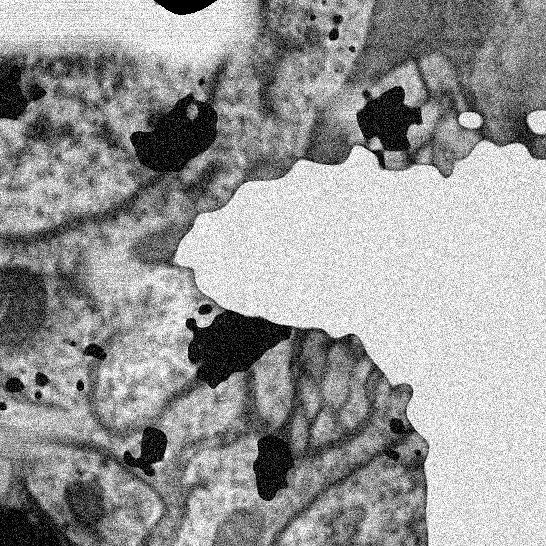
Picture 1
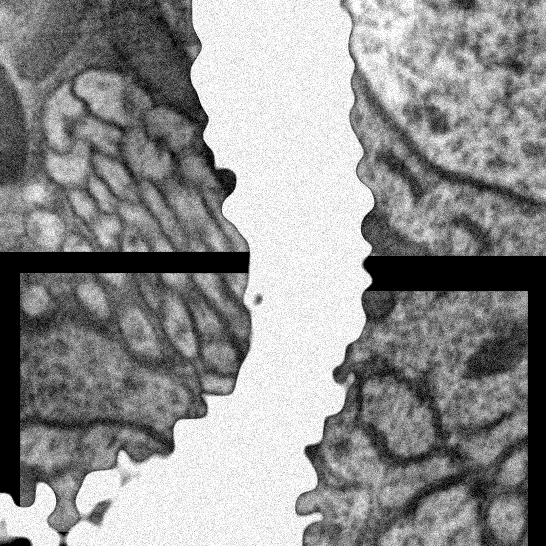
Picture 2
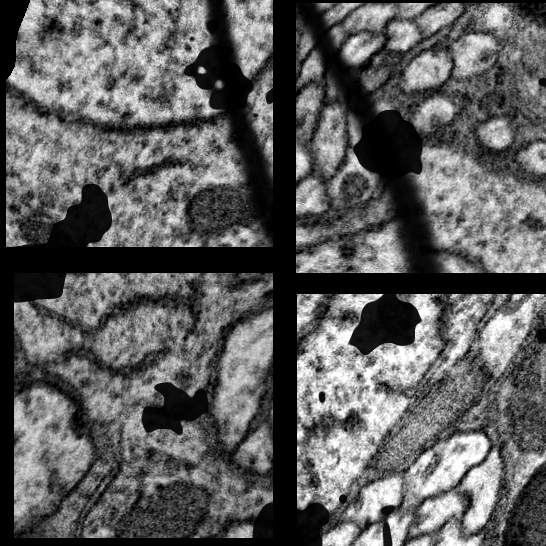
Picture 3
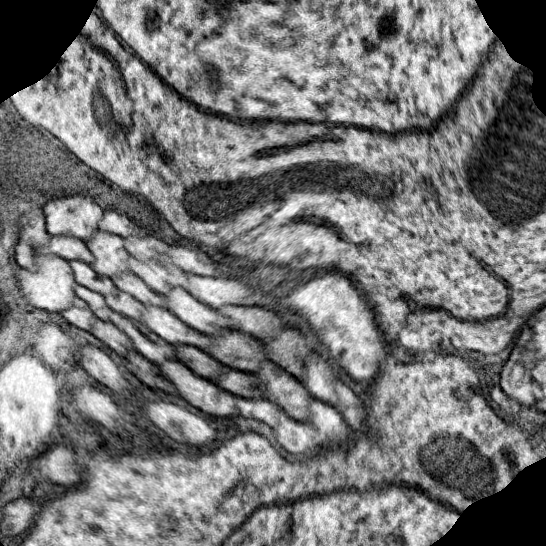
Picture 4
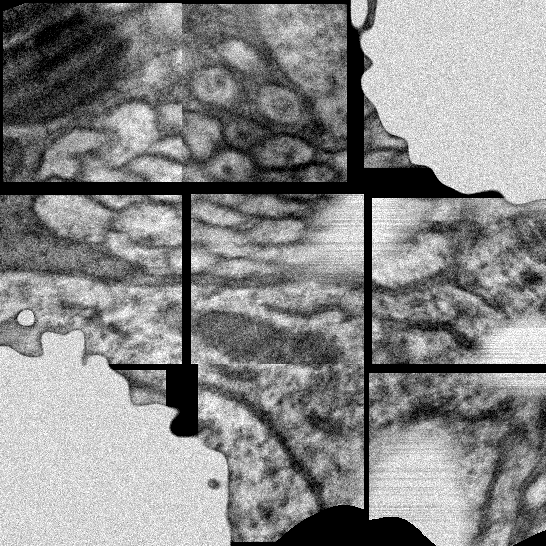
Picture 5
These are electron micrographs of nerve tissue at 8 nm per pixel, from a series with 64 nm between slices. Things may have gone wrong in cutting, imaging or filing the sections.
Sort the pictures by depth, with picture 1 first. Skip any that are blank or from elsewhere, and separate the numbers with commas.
1, 4, 5, 2, 3

